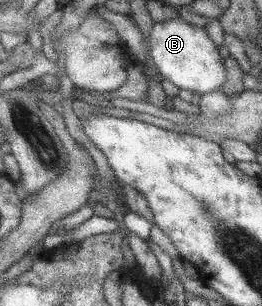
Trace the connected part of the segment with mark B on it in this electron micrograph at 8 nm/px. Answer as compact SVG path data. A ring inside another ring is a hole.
M185 17L154 22L150 36L151 57L171 90L189 89L205 95L222 89L227 81L224 59L202 24Z

